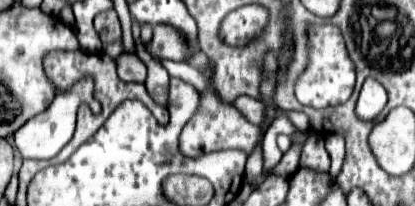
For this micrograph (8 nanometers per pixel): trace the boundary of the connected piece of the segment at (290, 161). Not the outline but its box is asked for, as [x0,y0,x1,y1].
[271,131,305,177]

